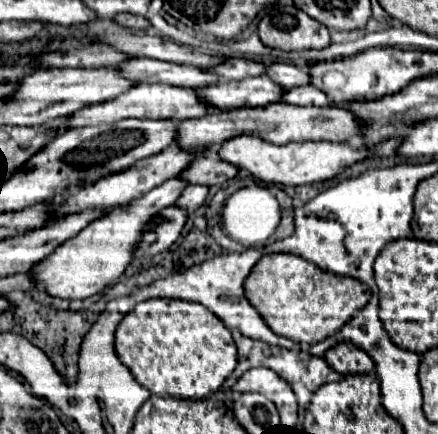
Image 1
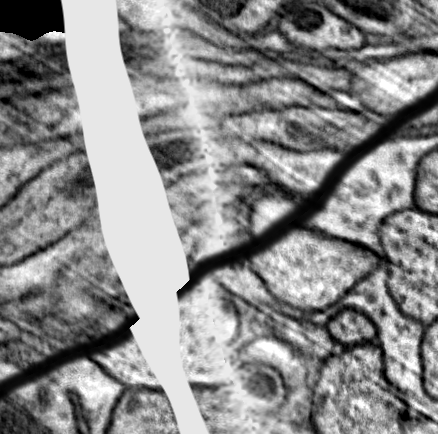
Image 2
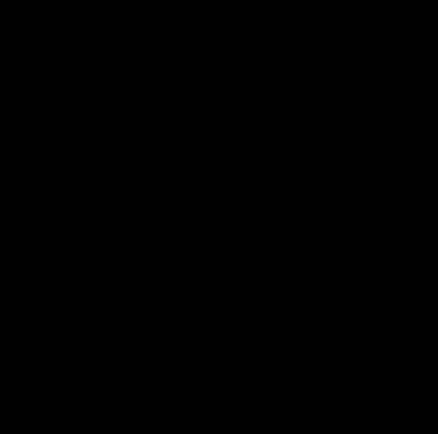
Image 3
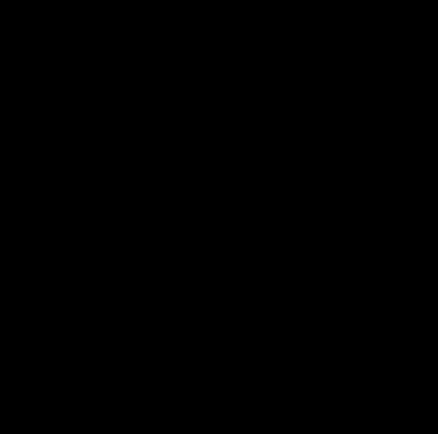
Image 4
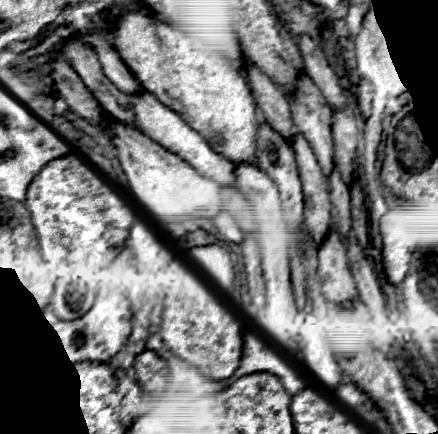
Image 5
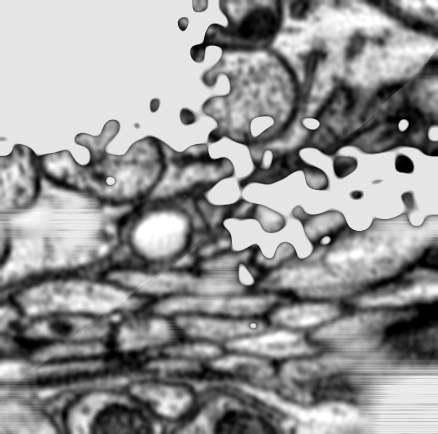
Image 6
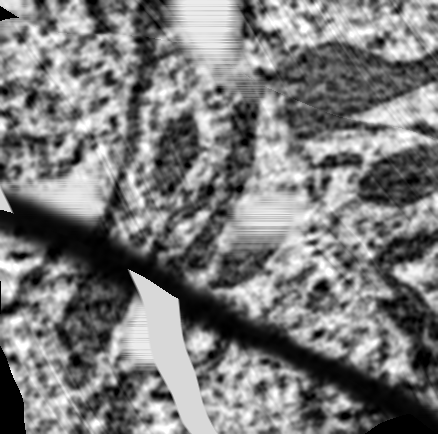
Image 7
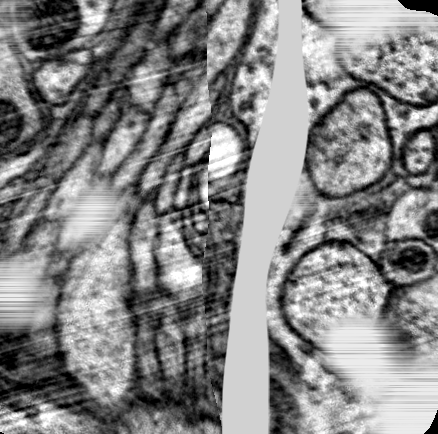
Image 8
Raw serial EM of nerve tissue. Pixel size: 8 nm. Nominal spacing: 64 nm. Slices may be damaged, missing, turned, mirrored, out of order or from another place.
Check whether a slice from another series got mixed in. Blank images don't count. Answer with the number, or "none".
7

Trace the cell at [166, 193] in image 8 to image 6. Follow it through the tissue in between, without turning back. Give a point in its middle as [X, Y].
[228, 260]

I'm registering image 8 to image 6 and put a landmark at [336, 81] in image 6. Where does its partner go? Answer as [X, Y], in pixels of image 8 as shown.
[312, 387]

